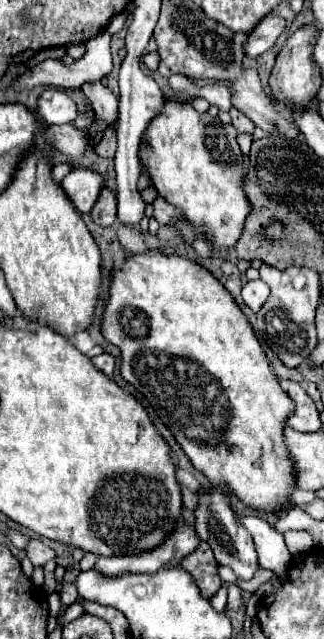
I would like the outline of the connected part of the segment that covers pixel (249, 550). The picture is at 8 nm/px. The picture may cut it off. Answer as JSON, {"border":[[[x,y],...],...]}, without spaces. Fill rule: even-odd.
{"border":[[[202,487],[200,491],[200,505],[196,509],[196,533],[202,541],[210,543],[214,557],[218,561],[218,565],[228,567],[236,573],[236,581],[250,581],[254,577],[254,573],[258,571],[258,553],[254,547],[254,539],[252,535],[234,519],[234,511],[228,503],[228,493],[224,487],[212,487],[206,495],[206,487]]]}

